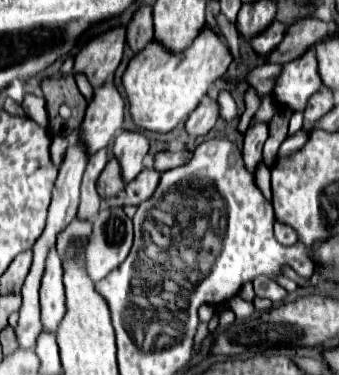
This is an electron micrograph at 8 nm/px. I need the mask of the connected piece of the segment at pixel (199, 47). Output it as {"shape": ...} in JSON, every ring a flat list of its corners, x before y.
{"shape":[[208,28,198,34,198,40,186,52,182,52,182,56,172,56,160,44,152,42,146,52,140,52,130,60,122,76,122,84,130,102,132,122,138,130,158,134,172,132,196,110,214,80,224,76,230,62,230,52,224,48,220,38]]}

